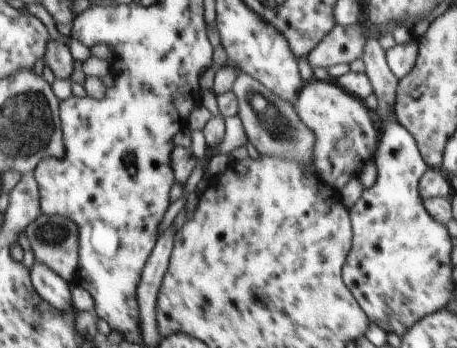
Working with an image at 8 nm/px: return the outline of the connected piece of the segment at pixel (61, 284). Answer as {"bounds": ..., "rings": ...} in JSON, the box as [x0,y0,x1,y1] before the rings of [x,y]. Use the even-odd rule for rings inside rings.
{"bounds":[29,260,73,310],"rings":[[[34,260],[29,270],[34,288],[43,299],[46,299],[56,310],[71,310],[73,303],[70,283],[48,265],[37,260]]]}

